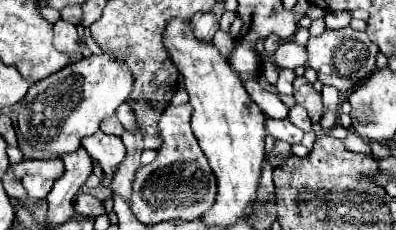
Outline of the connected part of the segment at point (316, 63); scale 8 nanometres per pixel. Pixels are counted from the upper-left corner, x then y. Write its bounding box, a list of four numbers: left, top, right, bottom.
[308,28,378,94]

